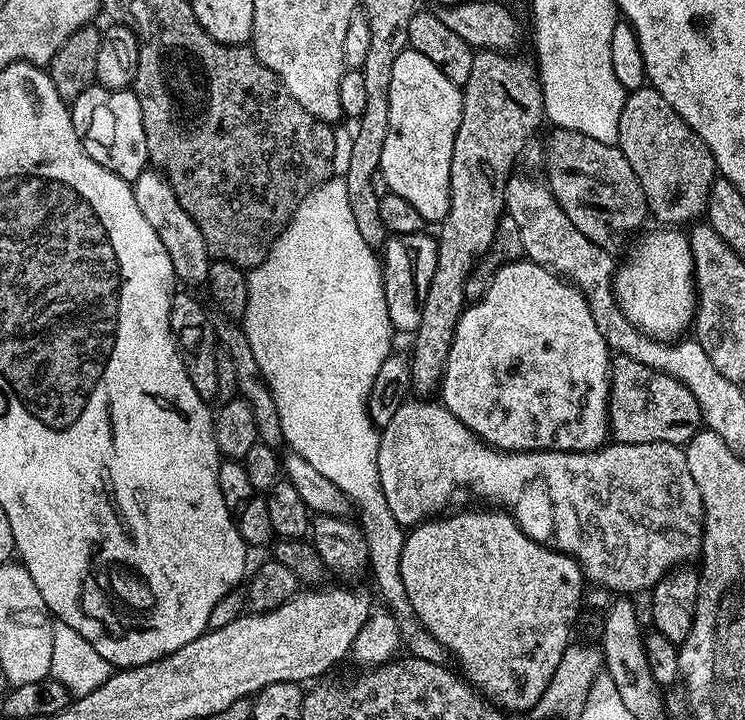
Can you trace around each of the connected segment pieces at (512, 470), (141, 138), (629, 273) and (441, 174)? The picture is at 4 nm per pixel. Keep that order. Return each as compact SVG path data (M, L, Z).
M409 399L390 418L390 422L383 425L380 432L380 449L378 450L378 474L380 475L380 489L384 495L383 507L388 510L400 524L415 526L439 517L445 511L444 507L455 498L459 492L469 492L476 500L485 500L485 505L495 506L500 510L507 510L518 527L534 542L562 552L572 557L580 566L580 571L593 585L608 588L612 594L632 594L628 592L644 592L656 587L666 573L687 565L701 555L704 547L706 527L704 524L704 502L698 490L698 482L690 472L684 448L678 444L671 444L669 440L652 439L636 443L608 442L603 446L593 447L591 450L501 450L493 446L487 439L479 440L477 433L468 424L455 416L443 403L427 404L427 399Z
M93 86L71 101L74 130L90 158L118 178L134 182L149 167L146 150L146 130L142 126L142 106L138 106L135 91L110 90Z
M672 226L657 227L657 232L648 232L632 248L632 253L624 260L624 265L617 267L610 287L616 293L616 305L634 327L653 340L676 342L693 327L698 303L696 285L696 259L692 257L692 245L683 231Z
M407 47L394 58L388 101L390 122L379 171L386 178L388 190L406 198L424 221L443 222L450 203L454 142L464 110L461 85L450 82L426 54Z

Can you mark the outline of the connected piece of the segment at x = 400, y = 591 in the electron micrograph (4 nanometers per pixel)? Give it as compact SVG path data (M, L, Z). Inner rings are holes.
M370 527L367 529L366 535L372 575L374 574L376 578L376 588L380 591L381 598L388 603L385 604L387 611L391 612L396 621L396 632L400 636L400 648L414 658L426 658L426 662L444 664L446 650L432 637L430 630L426 630L426 626L422 626L422 622L414 614L414 606L410 606L410 598L406 594L406 586L402 582L400 555L404 545L404 536L396 532L380 533L378 529Z

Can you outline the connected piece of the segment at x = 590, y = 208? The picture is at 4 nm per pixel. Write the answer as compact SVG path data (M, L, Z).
M553 127L548 141L544 144L544 172L546 183L552 197L562 206L566 218L586 234L595 244L611 245L612 236L619 234L623 228L636 224L645 215L649 215L648 199L644 197L642 186L622 150L616 144L603 144L594 138L586 138L586 134L578 134L578 130Z

